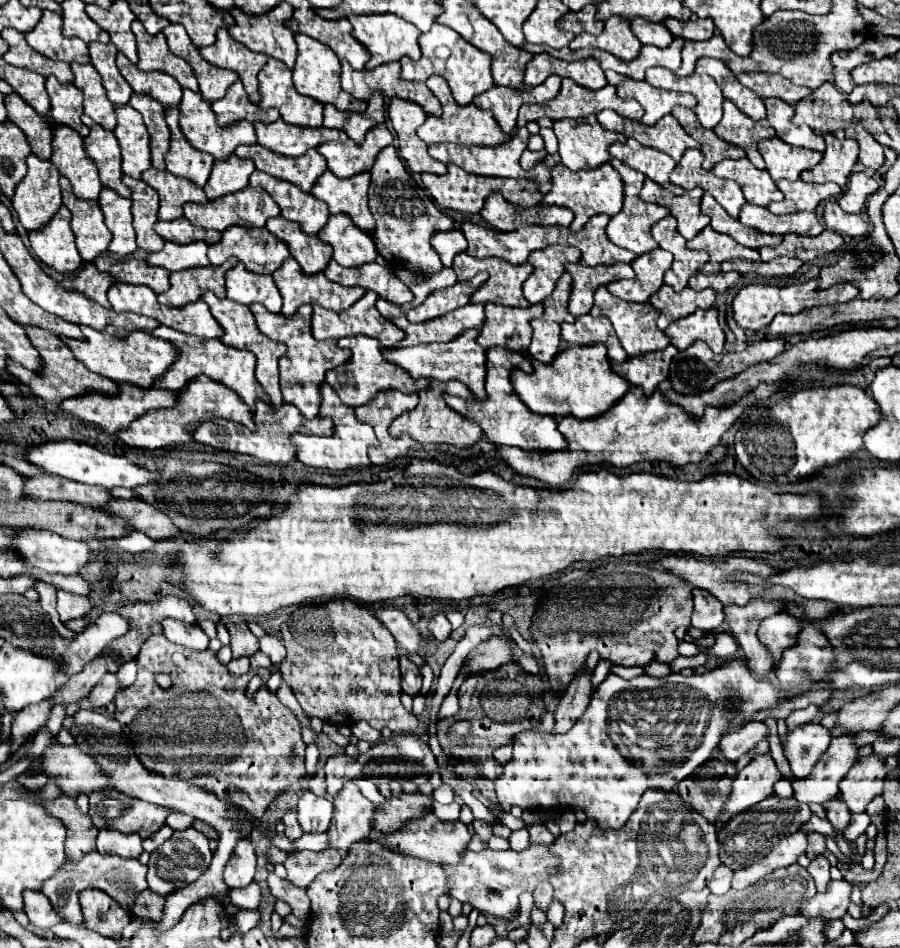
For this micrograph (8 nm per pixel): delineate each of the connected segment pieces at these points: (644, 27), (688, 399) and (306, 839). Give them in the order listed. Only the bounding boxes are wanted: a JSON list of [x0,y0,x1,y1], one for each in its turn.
[[630,18,672,48],[662,390,704,418],[294,832,328,852]]

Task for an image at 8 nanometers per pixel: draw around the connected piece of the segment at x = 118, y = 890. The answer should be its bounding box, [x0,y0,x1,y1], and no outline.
[42,852,148,926]

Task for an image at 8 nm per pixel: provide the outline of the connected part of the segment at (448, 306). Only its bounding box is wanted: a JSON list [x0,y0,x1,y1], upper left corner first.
[406,272,488,322]

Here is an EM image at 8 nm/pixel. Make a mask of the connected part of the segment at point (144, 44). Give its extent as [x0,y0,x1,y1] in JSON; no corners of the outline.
[132,20,198,92]

